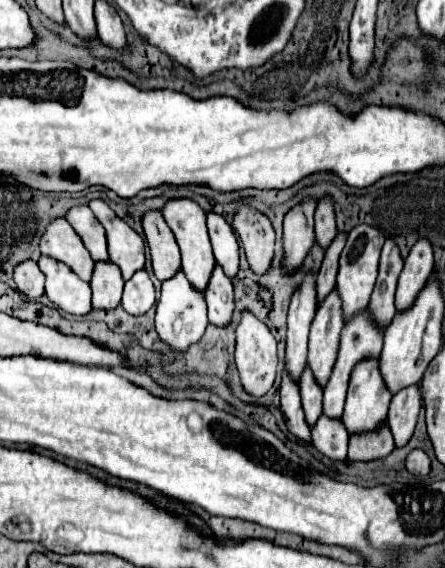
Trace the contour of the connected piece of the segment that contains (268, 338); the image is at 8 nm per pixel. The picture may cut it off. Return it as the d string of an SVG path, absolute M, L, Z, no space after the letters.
M250 311L240 313L240 323L236 327L236 367L240 371L240 379L244 389L254 395L262 397L274 383L276 377L276 339L270 329Z

